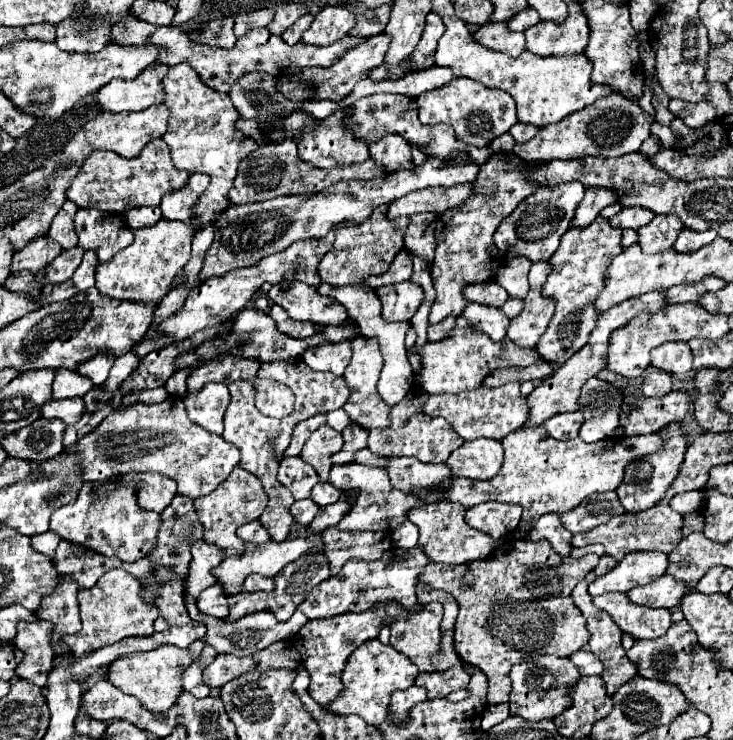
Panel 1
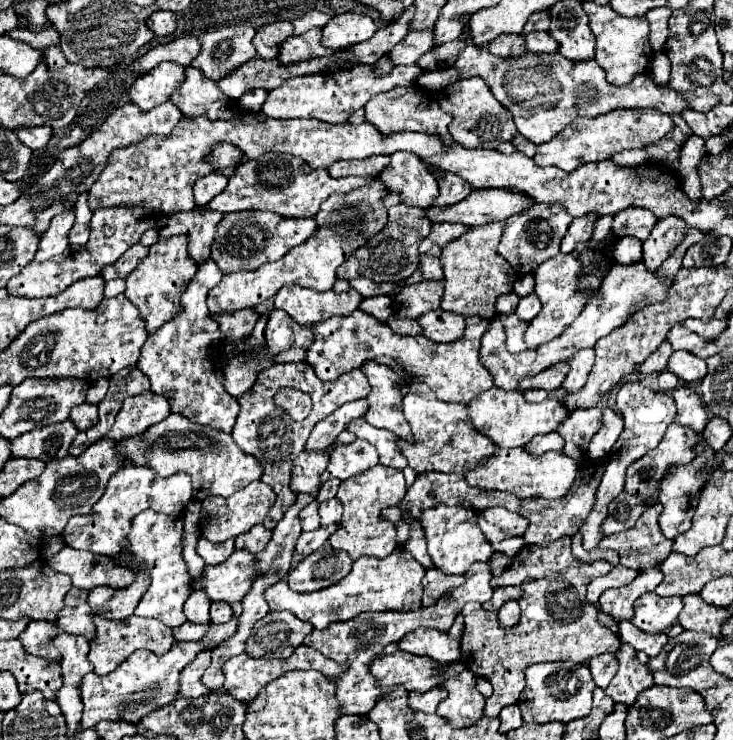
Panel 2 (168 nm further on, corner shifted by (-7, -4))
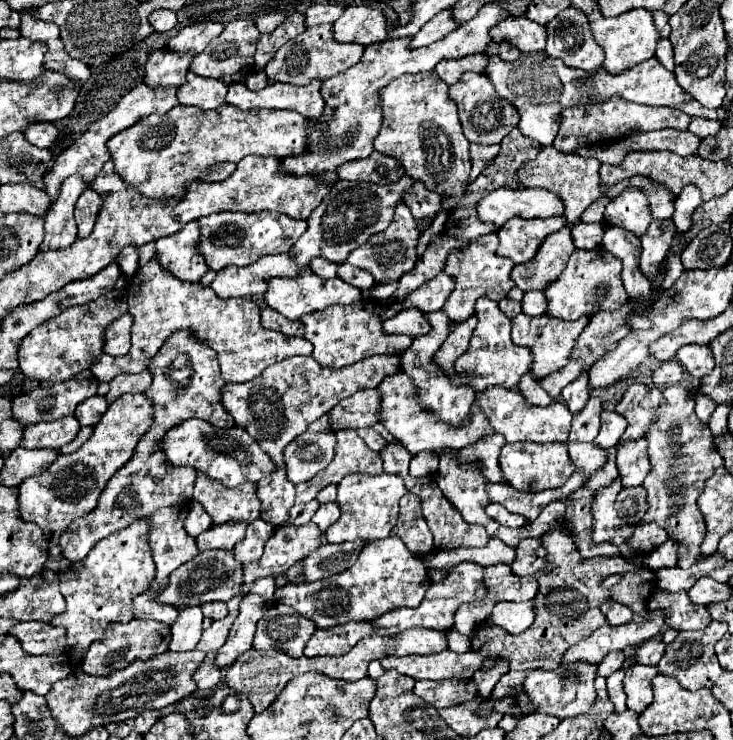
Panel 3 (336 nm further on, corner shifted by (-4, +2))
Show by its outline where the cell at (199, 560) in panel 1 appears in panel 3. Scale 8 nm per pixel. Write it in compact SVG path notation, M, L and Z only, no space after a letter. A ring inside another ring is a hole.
M220 524L218 528L208 528L202 534L198 534L196 544L198 550L214 550L214 548L222 548L222 550L232 550L244 536L246 524Z

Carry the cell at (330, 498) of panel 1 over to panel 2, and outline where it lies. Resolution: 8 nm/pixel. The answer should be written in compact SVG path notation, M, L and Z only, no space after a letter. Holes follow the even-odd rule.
M337 498L333 500L325 500L319 504L319 516L321 516L321 526L329 526L329 524L337 524L341 520L343 514L343 506Z

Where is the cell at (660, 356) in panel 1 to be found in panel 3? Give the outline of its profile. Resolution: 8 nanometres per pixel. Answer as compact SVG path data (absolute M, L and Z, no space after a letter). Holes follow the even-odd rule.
M690 344L690 346L682 346L676 354L676 360L680 362L680 366L694 378L702 378L706 374L712 372L714 368L714 358L712 358L712 352L710 348L702 348L702 346L696 346L696 344Z

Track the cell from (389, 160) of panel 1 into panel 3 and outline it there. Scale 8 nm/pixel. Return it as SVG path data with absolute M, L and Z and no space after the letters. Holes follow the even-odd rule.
M414 180L412 192L404 192L402 194L402 202L410 208L410 212L412 212L412 216L416 220L424 220L424 226L430 226L432 218L440 210L440 206L438 206L440 204L438 192L426 190L422 180Z

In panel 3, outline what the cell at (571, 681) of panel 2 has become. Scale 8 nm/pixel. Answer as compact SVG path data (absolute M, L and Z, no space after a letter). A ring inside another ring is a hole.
M574 662L574 664L562 664L558 670L530 670L522 688L530 704L534 706L534 712L552 714L558 718L572 718L586 714L594 704L596 700L594 678L596 678L594 664Z

